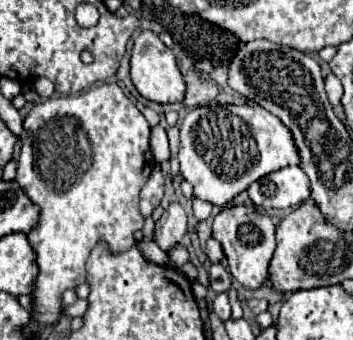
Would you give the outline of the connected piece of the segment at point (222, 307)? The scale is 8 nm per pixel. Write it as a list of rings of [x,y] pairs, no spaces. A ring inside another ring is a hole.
[[[218,293],[218,297],[214,299],[214,313],[226,321],[230,319],[230,301],[228,301],[228,295],[226,293]]]

